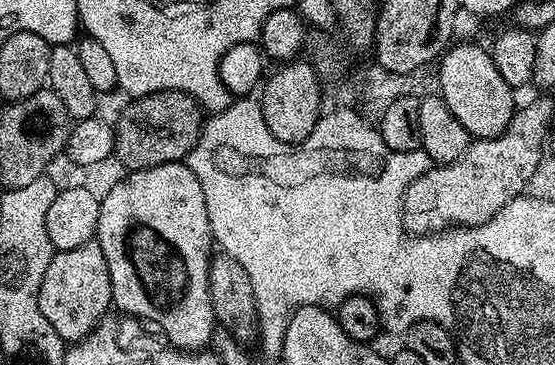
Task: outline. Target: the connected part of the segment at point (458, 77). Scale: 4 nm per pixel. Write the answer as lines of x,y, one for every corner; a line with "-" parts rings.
452,43
442,53
438,61
439,88
438,95
443,97
445,106
453,110
453,118
465,126
472,138
499,136
515,117
517,103
516,93
501,78
497,66
493,66
493,58
486,47
479,44

